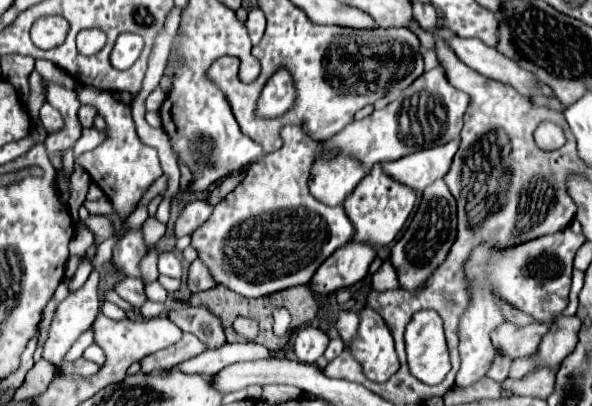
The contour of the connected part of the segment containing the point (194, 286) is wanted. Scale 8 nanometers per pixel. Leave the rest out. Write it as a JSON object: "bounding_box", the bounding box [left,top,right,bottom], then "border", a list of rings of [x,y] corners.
{"bounding_box":[187,259,217,293],"border":[[[195,259],[191,263],[187,283],[193,293],[201,293],[201,291],[207,291],[213,285],[217,285],[217,283],[213,283],[213,277],[209,275],[209,267],[205,267],[205,263],[201,263],[201,259]]]}

